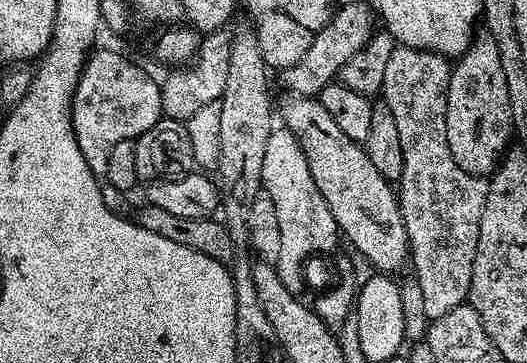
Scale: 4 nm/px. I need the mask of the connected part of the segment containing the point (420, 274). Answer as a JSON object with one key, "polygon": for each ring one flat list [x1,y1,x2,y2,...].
{"polygon":[[397,47,388,60,382,90,382,99,386,107,390,107,390,115,394,115,394,124,398,127,398,139,402,139,404,167,398,182,400,214,408,232,410,269,416,272,413,274,418,287,422,287,422,300,429,319,446,315,468,300,478,247,478,227,482,223,482,207,486,207,488,194,488,181,462,171,462,167,454,163,454,155,450,155,450,143,446,143,446,95,452,71,449,58,440,53]]}

